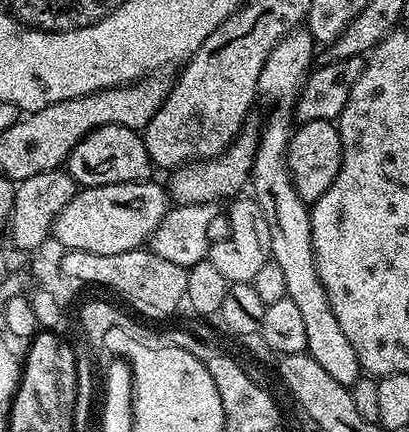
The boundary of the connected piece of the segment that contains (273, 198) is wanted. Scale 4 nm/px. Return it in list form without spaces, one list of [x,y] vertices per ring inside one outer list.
[[[304,26],[296,27],[295,30],[287,32],[275,44],[271,53],[267,55],[267,61],[263,63],[263,73],[259,73],[257,90],[264,98],[266,95],[277,108],[274,109],[273,116],[266,121],[265,128],[259,131],[257,152],[253,158],[251,195],[263,209],[263,213],[267,217],[269,232],[273,235],[271,237],[272,262],[277,263],[279,269],[283,269],[283,277],[287,277],[287,297],[291,301],[295,301],[299,314],[303,317],[303,330],[307,332],[305,351],[315,361],[319,361],[319,365],[323,365],[325,372],[330,377],[335,377],[335,381],[339,381],[339,385],[352,388],[353,384],[363,375],[359,365],[359,357],[355,353],[355,349],[351,349],[351,341],[347,341],[347,337],[343,337],[343,329],[339,329],[339,321],[335,321],[335,313],[331,313],[331,301],[327,301],[327,293],[323,289],[323,285],[319,281],[319,273],[315,269],[313,242],[311,241],[311,221],[309,220],[310,208],[299,197],[299,193],[293,184],[293,174],[289,171],[289,143],[293,140],[295,130],[295,119],[291,112],[296,108],[297,98],[300,97],[301,91],[305,87],[309,72],[314,70],[313,50],[315,50],[313,34]]]

